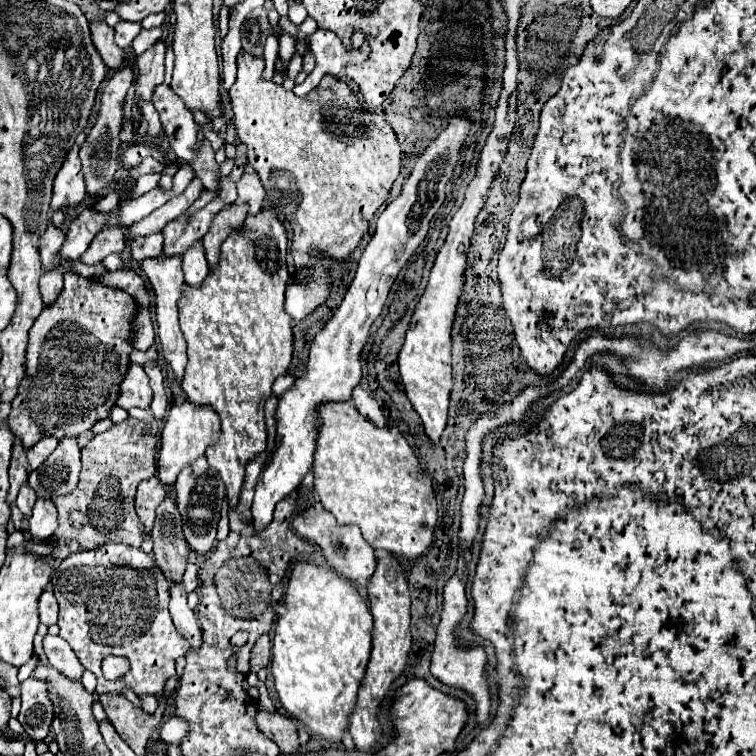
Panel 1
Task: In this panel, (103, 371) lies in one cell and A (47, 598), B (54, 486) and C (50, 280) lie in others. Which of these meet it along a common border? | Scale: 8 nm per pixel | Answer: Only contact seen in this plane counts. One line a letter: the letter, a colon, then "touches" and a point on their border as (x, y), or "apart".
A: apart
B: touches (68, 435)
C: touches (60, 290)

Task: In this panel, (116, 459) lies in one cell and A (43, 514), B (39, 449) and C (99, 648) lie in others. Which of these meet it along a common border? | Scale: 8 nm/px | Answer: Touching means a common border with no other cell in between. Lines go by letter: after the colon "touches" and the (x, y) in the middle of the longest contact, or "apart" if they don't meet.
A: touches (57, 515)
B: apart
C: touches (99, 545)

